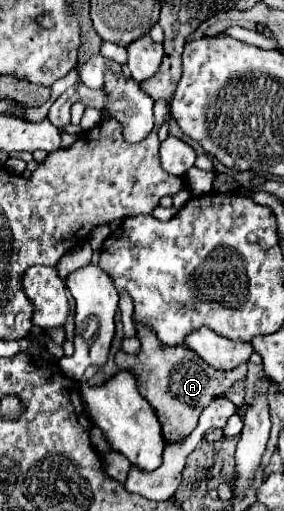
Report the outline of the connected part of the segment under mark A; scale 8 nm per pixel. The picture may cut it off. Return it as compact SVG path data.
M137 322L135 324L137 338L141 342L141 350L135 356L115 358L121 370L131 370L137 378L137 388L141 396L155 408L157 418L163 426L163 436L167 442L181 442L189 436L199 422L199 414L207 408L221 392L225 392L233 382L245 380L247 364L241 364L233 370L215 370L203 358L199 358L187 346L167 346L159 342L151 326Z

